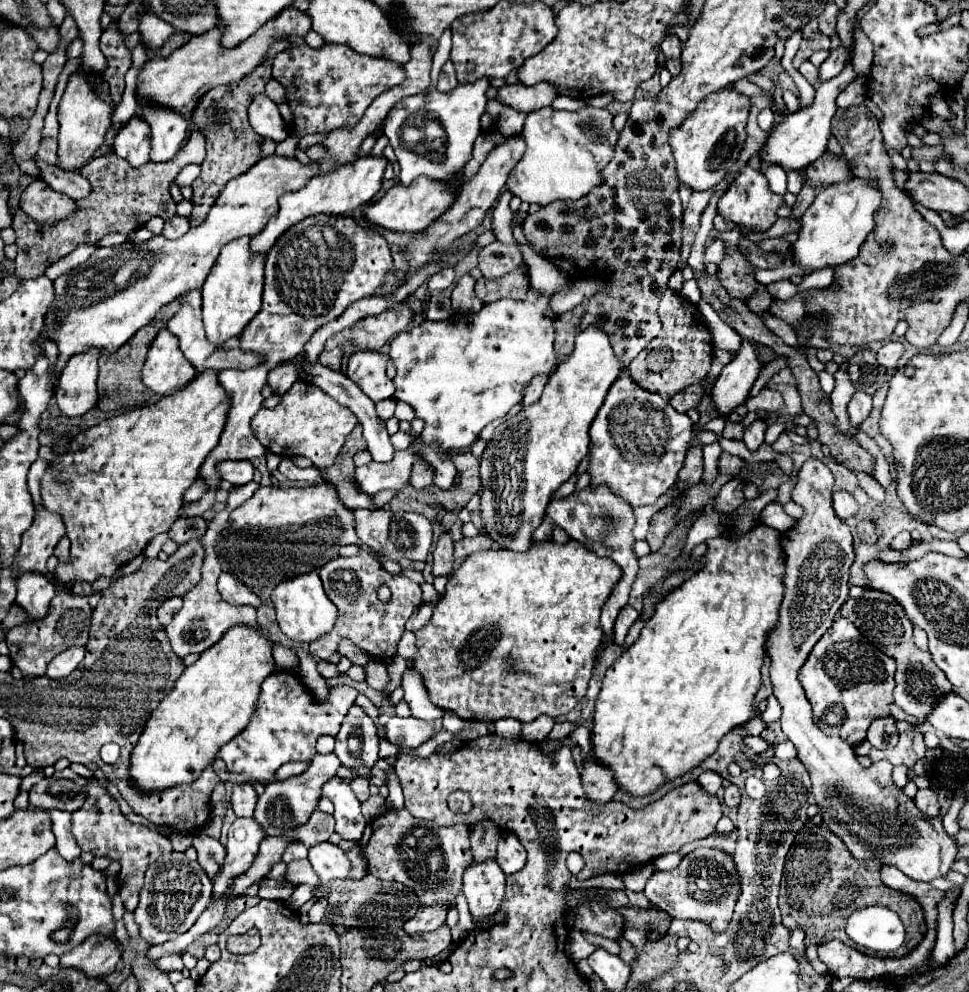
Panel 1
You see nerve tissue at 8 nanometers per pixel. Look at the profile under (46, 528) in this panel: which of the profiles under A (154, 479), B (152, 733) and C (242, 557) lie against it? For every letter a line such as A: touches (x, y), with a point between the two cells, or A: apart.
A: touches (58, 515)
B: apart
C: apart

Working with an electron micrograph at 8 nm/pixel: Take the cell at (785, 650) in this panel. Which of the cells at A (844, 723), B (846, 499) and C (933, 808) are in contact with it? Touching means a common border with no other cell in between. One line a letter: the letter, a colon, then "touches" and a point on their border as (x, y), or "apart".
A: touches (810, 702)
B: touches (834, 508)
C: touches (923, 813)

